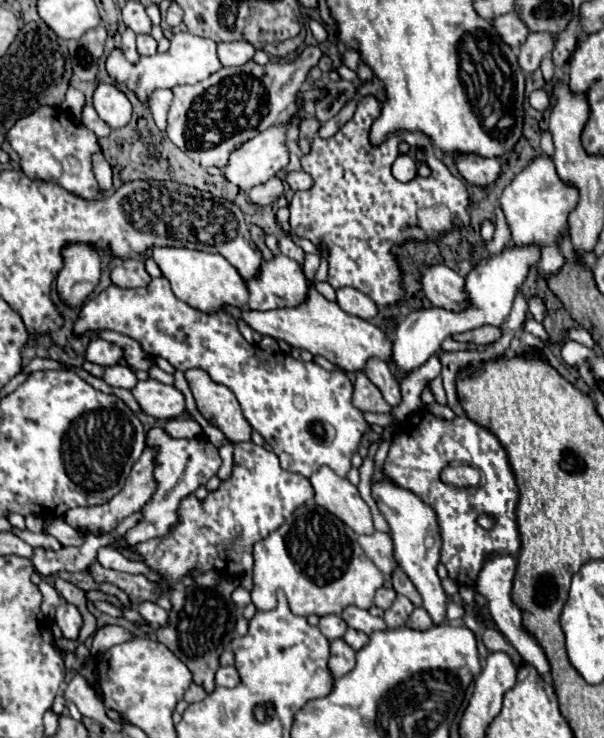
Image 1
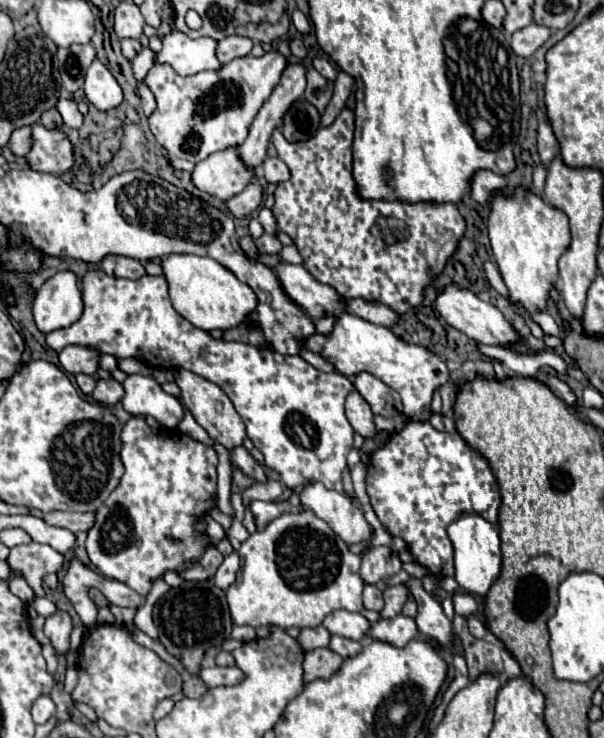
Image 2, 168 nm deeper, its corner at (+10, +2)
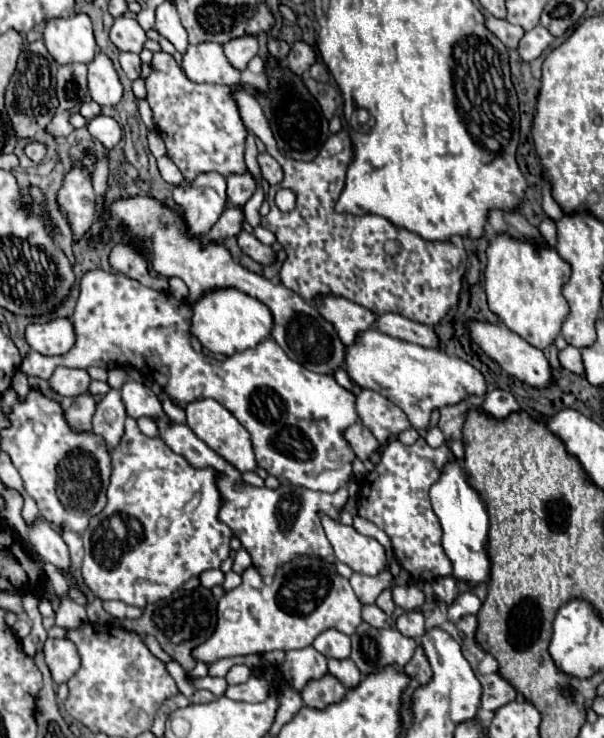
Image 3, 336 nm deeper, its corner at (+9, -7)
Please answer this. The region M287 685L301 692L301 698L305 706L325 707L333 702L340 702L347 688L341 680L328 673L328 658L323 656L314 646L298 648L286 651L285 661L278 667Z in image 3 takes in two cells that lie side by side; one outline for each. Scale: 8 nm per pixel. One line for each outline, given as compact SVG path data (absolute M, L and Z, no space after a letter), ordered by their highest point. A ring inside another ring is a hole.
M314 646L286 651L285 661L278 667L287 685L301 691L307 682L328 673L328 658Z
M325 673L321 678L309 680L300 692L305 706L322 708L340 702L347 688L333 674Z

